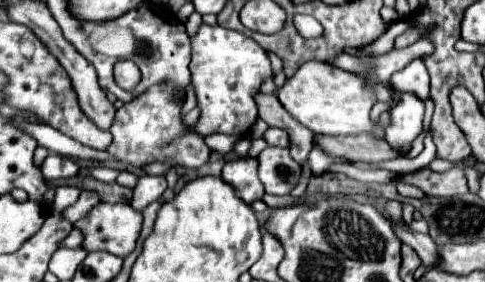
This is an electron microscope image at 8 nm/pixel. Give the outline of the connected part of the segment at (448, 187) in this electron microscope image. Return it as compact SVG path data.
M422 167L414 173L400 175L398 181L416 185L418 189L424 191L426 197L454 197L468 193L466 175L458 167L452 167L444 172L434 172L429 167Z

